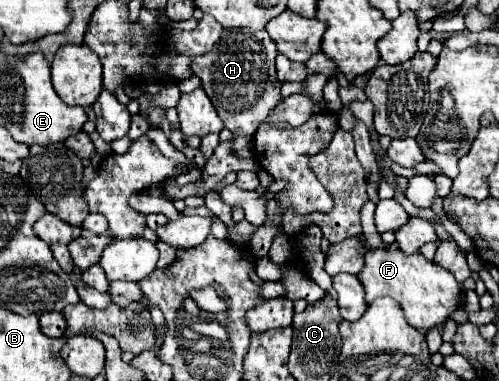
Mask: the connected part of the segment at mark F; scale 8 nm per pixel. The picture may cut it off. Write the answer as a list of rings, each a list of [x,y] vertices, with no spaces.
[[[369,249],[365,253],[365,267],[357,275],[365,287],[367,303],[377,297],[391,295],[403,309],[407,323],[419,331],[429,331],[445,323],[453,311],[457,311],[461,301],[461,289],[457,279],[433,261],[427,261],[421,253],[403,255],[399,249]]]

